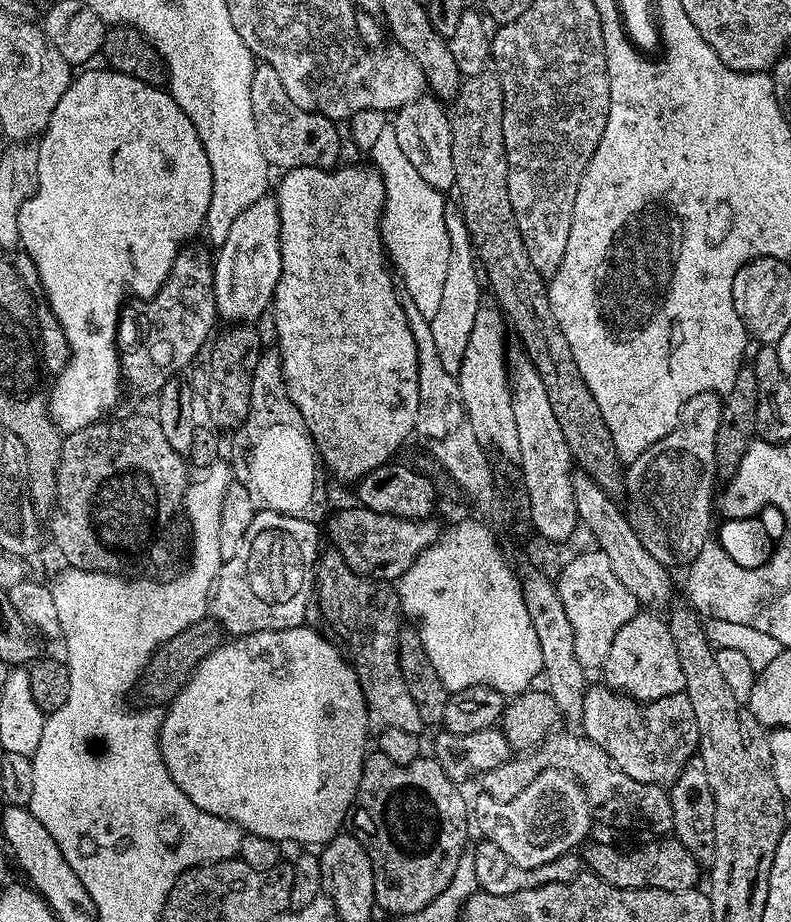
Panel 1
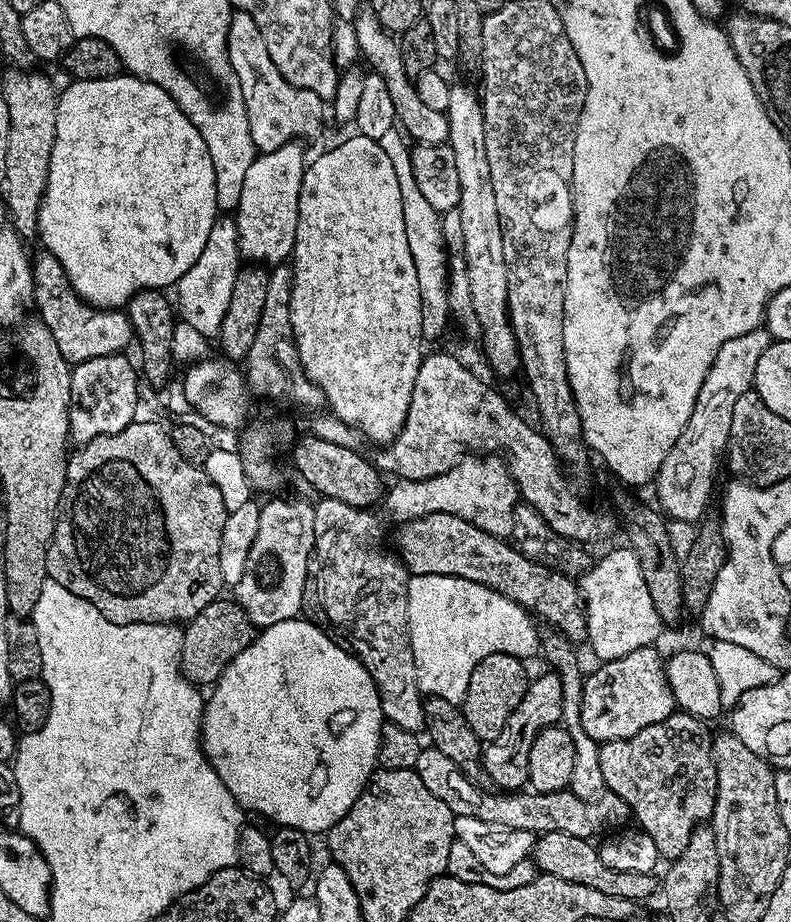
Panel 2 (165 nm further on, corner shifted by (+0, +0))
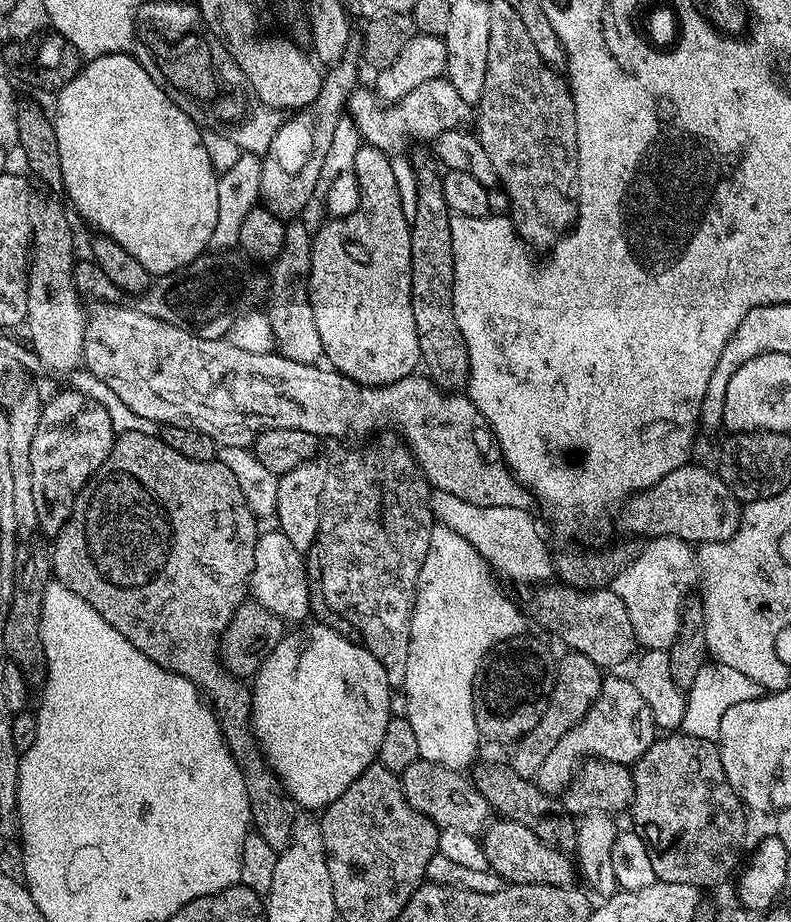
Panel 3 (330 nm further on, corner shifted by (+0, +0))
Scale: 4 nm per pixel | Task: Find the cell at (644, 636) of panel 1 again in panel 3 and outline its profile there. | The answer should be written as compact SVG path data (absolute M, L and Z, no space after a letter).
M620 674L604 676L604 684L600 688L598 698L592 703L580 725L562 734L558 746L550 750L546 762L542 762L542 766L537 770L534 777L536 785L549 796L556 798L563 793L585 758L609 760L631 766L657 739L658 729L654 714L650 714L650 706L646 706L642 694L638 694L627 675L616 675Z

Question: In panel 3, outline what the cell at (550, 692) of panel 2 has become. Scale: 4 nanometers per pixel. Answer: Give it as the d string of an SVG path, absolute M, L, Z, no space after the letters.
M571 650L565 651L563 654L565 656L559 657L556 666L556 687L552 690L552 697L548 700L542 718L538 718L534 730L527 732L521 740L515 741L514 747L511 749L513 752L510 766L519 776L535 777L542 762L546 762L546 757L550 755L550 750L554 750L554 746L558 746L562 734L566 734L572 728L580 725L582 718L598 698L600 688L604 684L602 669L594 662L590 662L590 658L586 658L586 654Z

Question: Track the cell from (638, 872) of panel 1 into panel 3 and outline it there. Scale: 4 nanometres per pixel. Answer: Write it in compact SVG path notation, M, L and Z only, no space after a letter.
M496 818L482 833L484 859L491 871L497 872L508 884L553 884L567 888L578 880L578 868L565 849L548 844L534 830L526 830L513 820Z

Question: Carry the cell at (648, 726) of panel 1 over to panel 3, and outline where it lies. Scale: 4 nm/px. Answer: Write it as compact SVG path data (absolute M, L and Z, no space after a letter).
M676 730L655 739L649 749L631 765L631 769L634 782L630 805L631 827L648 841L650 863L654 866L654 874L659 883L685 884L707 890L722 883L732 871L737 871L741 863L740 851L744 848L746 809L730 786L726 770L722 770L720 745L717 741L692 737Z

